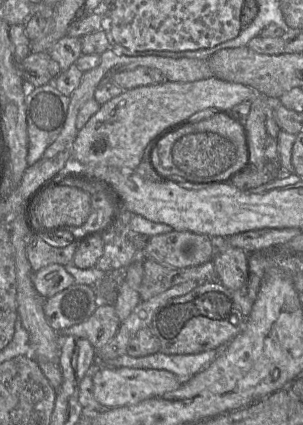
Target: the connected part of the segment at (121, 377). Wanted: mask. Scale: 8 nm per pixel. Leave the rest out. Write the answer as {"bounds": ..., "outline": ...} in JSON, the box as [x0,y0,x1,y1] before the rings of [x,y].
{"bounds":[92,368,183,408],"outline":[[[105,368],[92,373],[93,394],[104,408],[116,408],[138,404],[144,400],[178,389],[183,380],[166,370],[136,368]]]}

